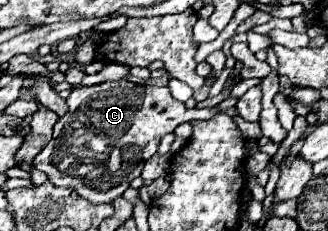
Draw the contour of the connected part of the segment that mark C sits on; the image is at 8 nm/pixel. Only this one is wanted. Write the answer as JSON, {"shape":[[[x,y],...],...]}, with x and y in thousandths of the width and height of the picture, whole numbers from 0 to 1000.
{"shape":[[[357,346],[357,372],[345,355],[320,355],[302,372],[277,372],[277,381],[229,381],[216,390],[204,450],[210,450],[210,485],[174,519],[162,554],[162,606],[125,649],[125,667],[113,667],[113,684],[101,684],[101,727],[137,745],[143,771],[168,805],[223,814],[247,857],[290,874],[290,883],[314,883],[314,874],[332,883],[351,857],[363,857],[393,814],[399,779],[430,762],[442,693],[454,693],[479,658],[491,597],[527,571],[546,537],[582,528],[582,519],[631,519],[668,485],[686,485],[704,511],[723,502],[716,468],[576,476],[558,442],[521,416],[509,372],[485,381],[485,372],[454,372],[454,364],[412,364],[399,346]]]}

